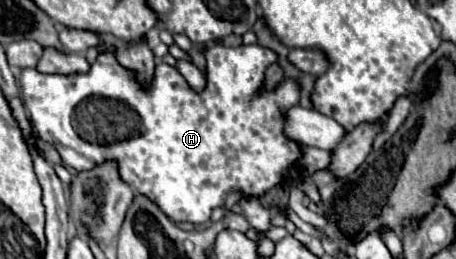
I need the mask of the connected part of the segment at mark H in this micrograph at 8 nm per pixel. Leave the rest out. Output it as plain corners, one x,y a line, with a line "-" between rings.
213,44
205,48
205,60
207,84
203,92
195,92
175,66
163,62
155,66
155,80
151,80
147,88
139,88
135,76
131,76
111,52
99,52
89,72
77,72
75,76
41,74
35,68
25,68
19,74
19,84
33,126
43,140
57,148
69,168
85,172
111,160
117,164
121,180
131,184
137,194
155,200
171,220
199,226
209,222
211,210
221,206
231,192
263,196
279,184
299,180
299,162
303,158
303,146
295,144
295,140
287,140
287,136
283,136
283,124
279,124
279,108
287,112
287,108
299,104
301,84
293,78
285,78
271,90
265,88
265,70
277,62
277,54
259,44
237,48

